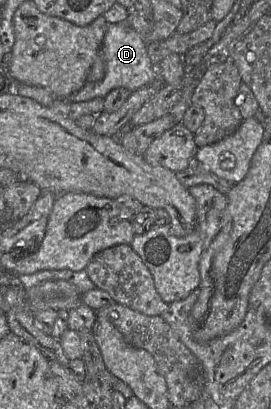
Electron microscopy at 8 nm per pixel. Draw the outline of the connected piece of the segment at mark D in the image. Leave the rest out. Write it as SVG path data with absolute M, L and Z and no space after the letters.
M127 22L108 23L102 48L106 64L106 73L99 82L88 83L75 93L72 93L68 100L73 102L84 102L94 98L105 98L115 88L126 88L131 92L161 79L158 69L153 66L148 55L148 44L142 35Z

